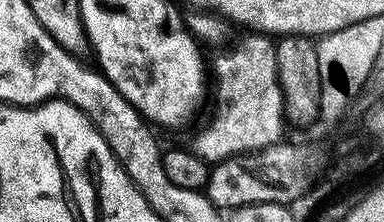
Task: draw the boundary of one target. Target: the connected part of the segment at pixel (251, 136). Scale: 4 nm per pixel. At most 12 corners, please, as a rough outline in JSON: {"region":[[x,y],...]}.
{"region":[[246,35],[212,61],[222,118],[211,163],[283,140],[276,45]]}

